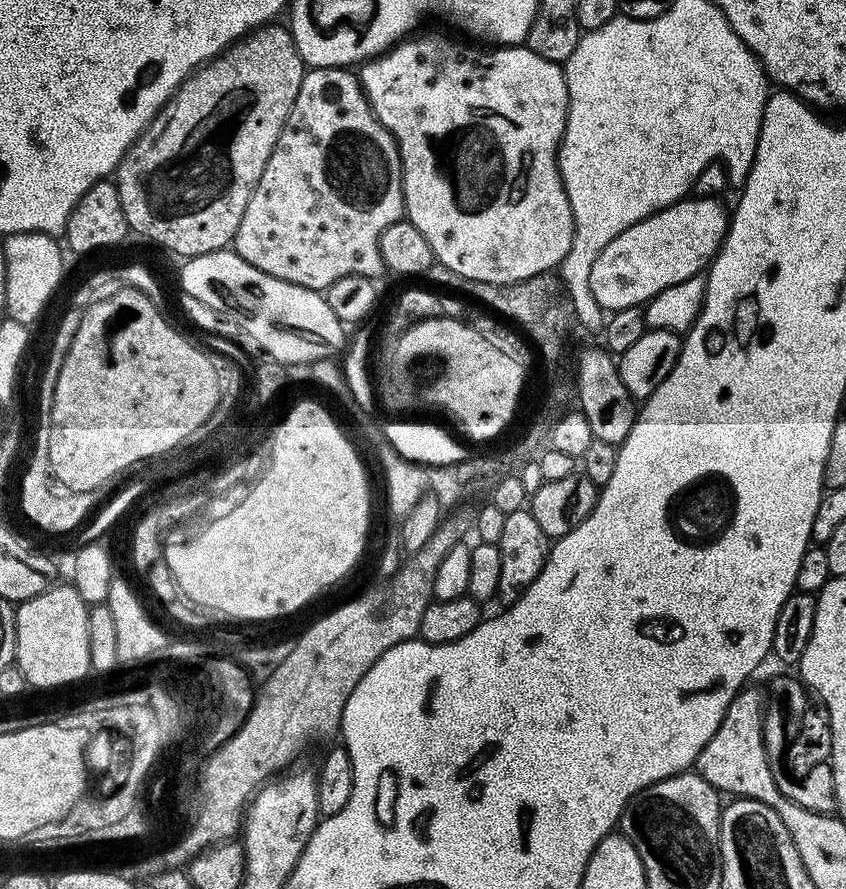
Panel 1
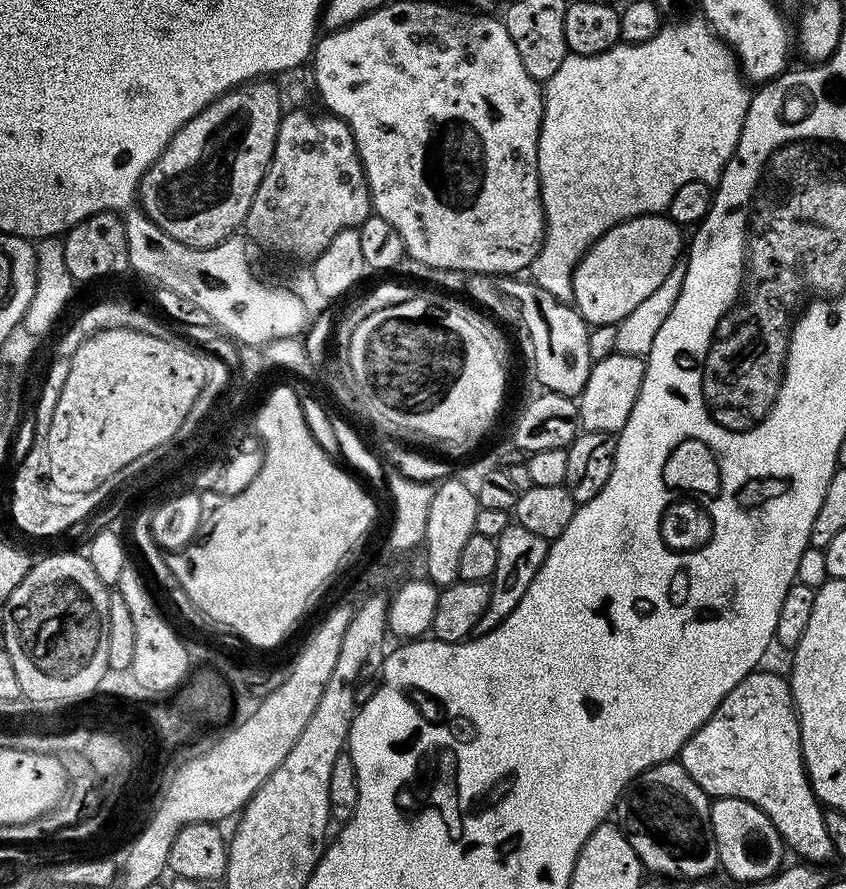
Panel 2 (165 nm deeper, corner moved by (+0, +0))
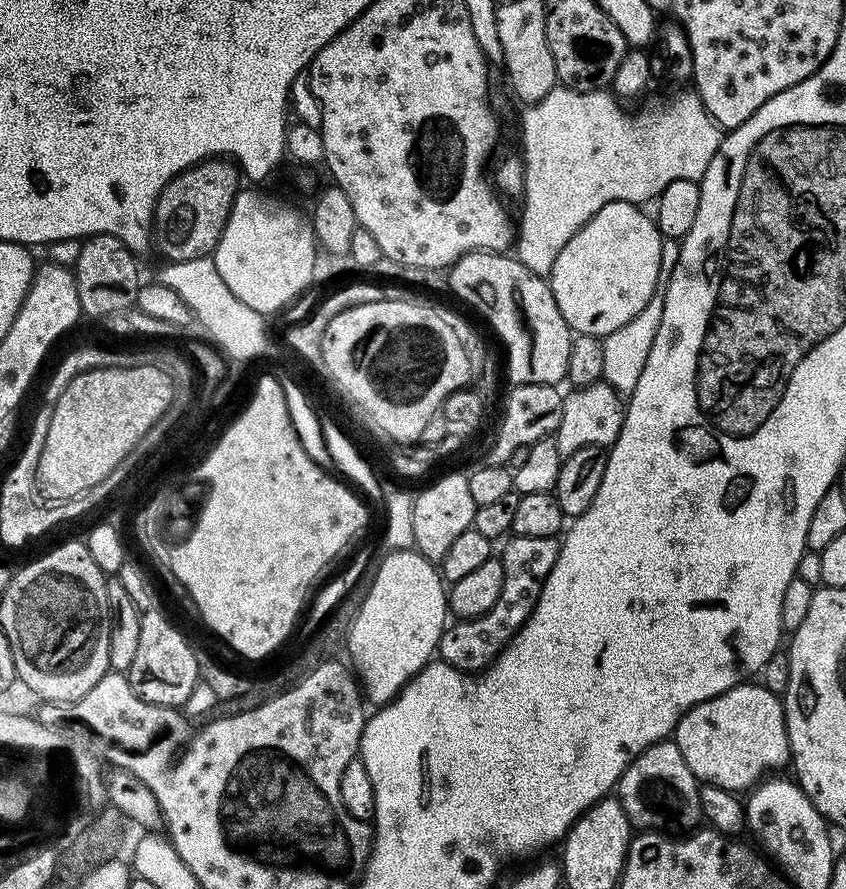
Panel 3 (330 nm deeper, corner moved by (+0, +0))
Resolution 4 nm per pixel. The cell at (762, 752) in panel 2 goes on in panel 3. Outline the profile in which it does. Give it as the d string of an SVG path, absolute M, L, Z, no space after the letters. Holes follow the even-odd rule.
M756 683L734 686L721 696L694 706L676 723L674 739L678 750L682 750L686 766L704 784L717 784L727 792L744 794L773 770L789 763L788 731L781 697Z

